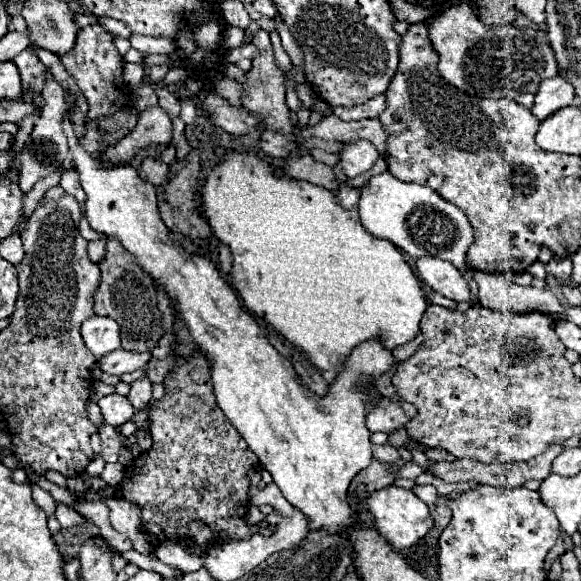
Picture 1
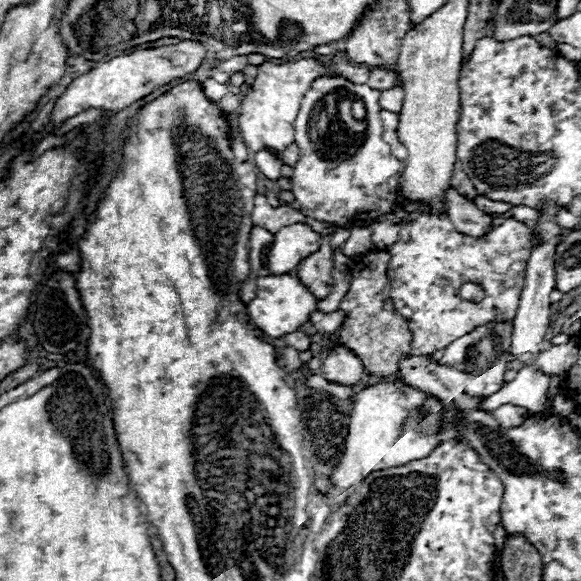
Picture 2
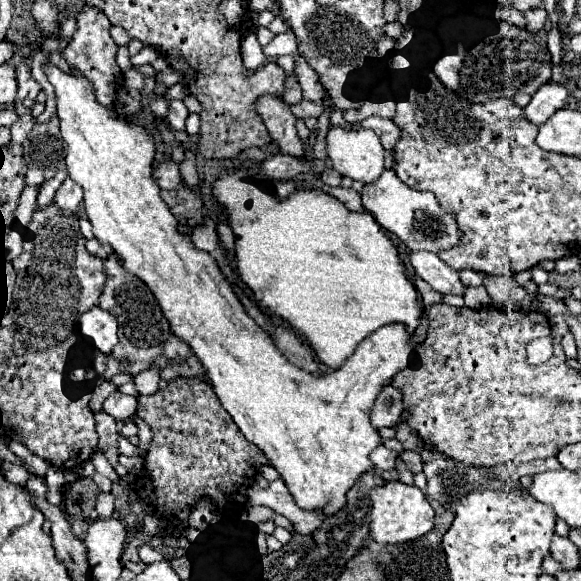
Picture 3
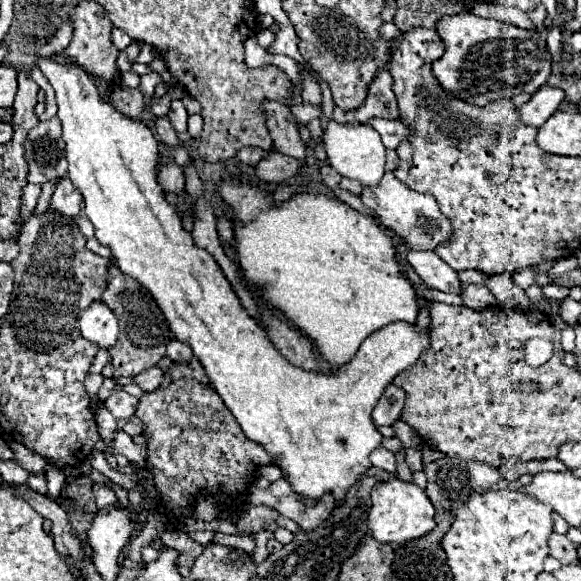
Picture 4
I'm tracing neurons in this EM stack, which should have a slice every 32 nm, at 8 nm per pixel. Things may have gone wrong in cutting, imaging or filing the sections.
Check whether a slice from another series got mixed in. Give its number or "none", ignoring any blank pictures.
2

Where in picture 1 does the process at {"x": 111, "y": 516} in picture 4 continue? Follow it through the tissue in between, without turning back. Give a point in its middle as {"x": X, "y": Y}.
{"x": 95, "y": 562}

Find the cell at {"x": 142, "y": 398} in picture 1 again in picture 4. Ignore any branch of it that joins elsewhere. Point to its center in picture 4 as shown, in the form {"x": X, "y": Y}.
{"x": 150, "y": 380}

